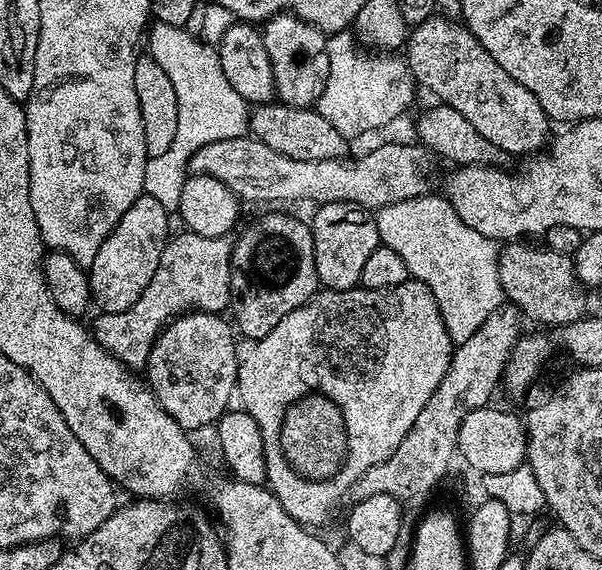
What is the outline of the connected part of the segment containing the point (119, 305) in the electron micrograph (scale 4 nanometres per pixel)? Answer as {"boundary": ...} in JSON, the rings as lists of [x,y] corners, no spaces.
{"boundary":[[[146,193],[139,195],[136,202],[121,215],[120,222],[100,244],[87,273],[91,299],[101,311],[123,313],[136,304],[160,264],[160,254],[170,237],[168,220],[170,213],[156,198]]]}

